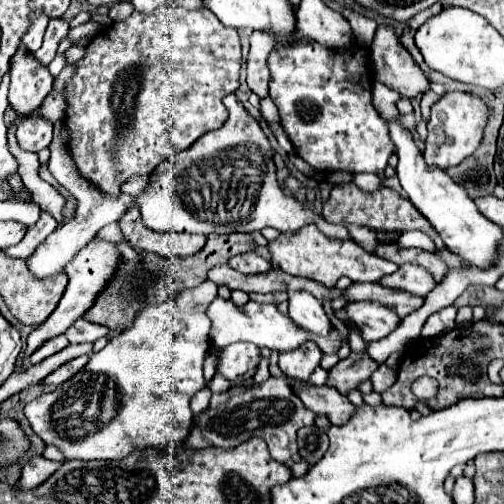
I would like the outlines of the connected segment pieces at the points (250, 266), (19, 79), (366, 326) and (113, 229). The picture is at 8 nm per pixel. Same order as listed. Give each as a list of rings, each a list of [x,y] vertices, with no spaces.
[[[256,252],[238,254],[236,258],[230,258],[228,264],[230,264],[234,270],[242,272],[242,274],[260,274],[260,272],[266,272],[266,270],[272,268],[270,262],[264,260],[264,258],[262,258],[260,254],[256,254]]]
[[[18,50],[12,58],[12,82],[8,102],[16,114],[32,116],[52,90],[52,74],[28,52]]]
[[[348,302],[346,304],[348,318],[358,324],[362,330],[362,338],[366,342],[382,340],[392,330],[398,328],[400,316],[394,310],[388,310],[386,306],[380,306],[378,302]]]
[[[112,222],[112,224],[104,226],[104,228],[98,232],[98,238],[108,240],[108,242],[114,242],[114,244],[118,244],[118,242],[126,242],[126,238],[124,238],[122,232],[120,232],[118,222]]]

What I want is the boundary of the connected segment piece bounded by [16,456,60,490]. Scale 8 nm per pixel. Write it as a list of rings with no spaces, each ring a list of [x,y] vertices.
[[[44,456],[30,458],[22,468],[16,488],[18,490],[32,490],[32,488],[40,486],[40,482],[46,482],[46,478],[50,478],[58,470],[58,466],[60,466],[60,462],[46,460]]]

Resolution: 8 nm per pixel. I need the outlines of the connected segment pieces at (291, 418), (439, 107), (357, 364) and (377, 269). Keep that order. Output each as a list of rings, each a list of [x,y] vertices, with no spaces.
[[[270,378],[262,386],[230,388],[226,394],[212,394],[210,408],[194,418],[194,428],[184,442],[186,448],[236,448],[252,436],[266,440],[270,454],[278,462],[288,462],[296,448],[296,432],[302,426],[312,426],[316,414],[308,410],[302,400],[292,392],[284,378]]]
[[[448,92],[432,106],[430,122],[428,122],[428,138],[424,148],[424,160],[428,168],[452,168],[460,164],[464,158],[476,152],[482,140],[482,132],[488,120],[486,104],[480,96],[466,94],[466,92]]]
[[[350,354],[350,358],[340,360],[328,374],[326,386],[336,388],[340,394],[348,394],[350,390],[358,388],[358,384],[362,380],[368,380],[370,374],[378,368],[378,364],[374,360],[370,360],[370,356],[364,354]]]
[[[308,224],[298,232],[282,232],[274,242],[268,244],[268,250],[272,252],[272,260],[284,272],[316,280],[328,288],[334,288],[342,276],[348,276],[352,282],[380,282],[380,278],[398,270],[394,262],[368,254],[362,246],[356,246],[356,242],[352,240],[324,236],[314,224]]]

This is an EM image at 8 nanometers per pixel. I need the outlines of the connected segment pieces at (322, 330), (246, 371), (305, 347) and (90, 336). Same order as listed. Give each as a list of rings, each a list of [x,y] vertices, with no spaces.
[[[288,292],[288,304],[290,304],[290,318],[314,332],[314,334],[328,334],[332,324],[330,324],[330,318],[326,316],[324,312],[324,306],[322,306],[322,300],[318,300],[316,296],[308,294],[308,292]]]
[[[236,342],[222,350],[218,370],[232,384],[236,384],[236,382],[250,380],[256,374],[258,364],[260,364],[260,348],[256,344]]]
[[[314,342],[302,344],[298,350],[284,352],[278,356],[278,366],[286,378],[308,380],[308,376],[318,368],[322,358],[320,348]]]
[[[80,318],[66,330],[66,336],[68,336],[70,344],[80,344],[80,342],[96,342],[98,338],[106,336],[108,332],[110,330],[106,326],[100,326],[100,324]]]

